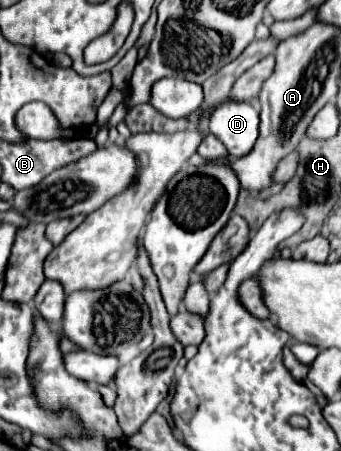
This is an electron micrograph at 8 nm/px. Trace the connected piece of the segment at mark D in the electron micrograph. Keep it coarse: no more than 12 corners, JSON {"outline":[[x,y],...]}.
{"outline":[[222,103],[210,117],[210,133],[232,157],[256,143],[252,103]]}

